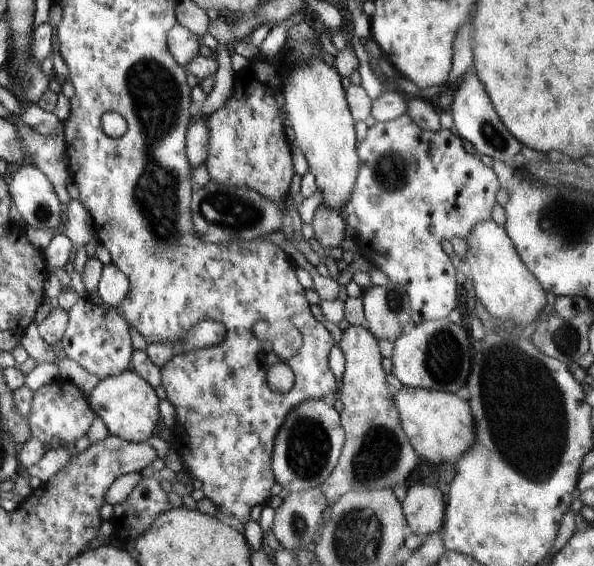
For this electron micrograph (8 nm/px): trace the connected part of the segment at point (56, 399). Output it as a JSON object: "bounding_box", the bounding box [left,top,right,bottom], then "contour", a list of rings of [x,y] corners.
{"bounding_box":[28,382,95,448],"contour":[[[51,382],[33,392],[31,410],[28,417],[30,438],[43,442],[46,446],[53,437],[57,437],[62,445],[73,448],[77,439],[88,435],[91,424],[94,422],[95,413],[88,404],[86,395],[71,382]]]}

